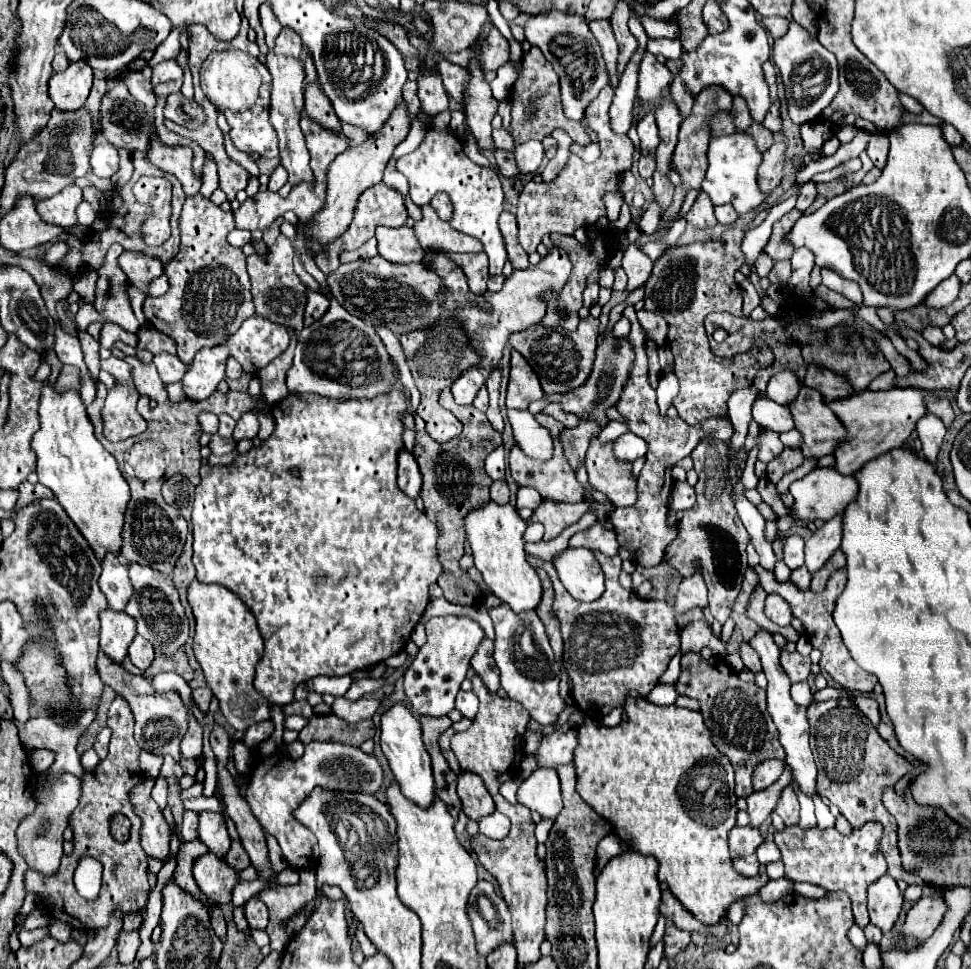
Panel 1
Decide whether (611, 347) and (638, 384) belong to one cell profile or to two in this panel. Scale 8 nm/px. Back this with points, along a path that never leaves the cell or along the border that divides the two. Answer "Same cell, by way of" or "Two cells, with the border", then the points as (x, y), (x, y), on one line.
Two cells, with the border (615, 406), (622, 395), (624, 384), (628, 379), (628, 374), (631, 372), (635, 358), (632, 345), (629, 339), (627, 339)

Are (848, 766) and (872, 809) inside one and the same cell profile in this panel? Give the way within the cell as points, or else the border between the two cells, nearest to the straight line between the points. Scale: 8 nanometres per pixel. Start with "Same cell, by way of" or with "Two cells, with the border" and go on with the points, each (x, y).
Same cell, by way of (854, 789)

